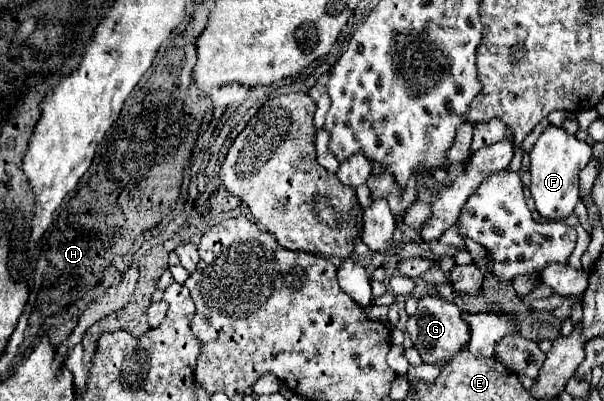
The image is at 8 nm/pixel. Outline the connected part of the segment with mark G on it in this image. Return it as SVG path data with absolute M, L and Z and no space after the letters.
M420 298L418 310L408 318L408 334L412 338L414 348L418 348L424 364L448 364L454 354L458 354L470 342L470 328L462 320L460 310L454 302L446 302L442 298Z

